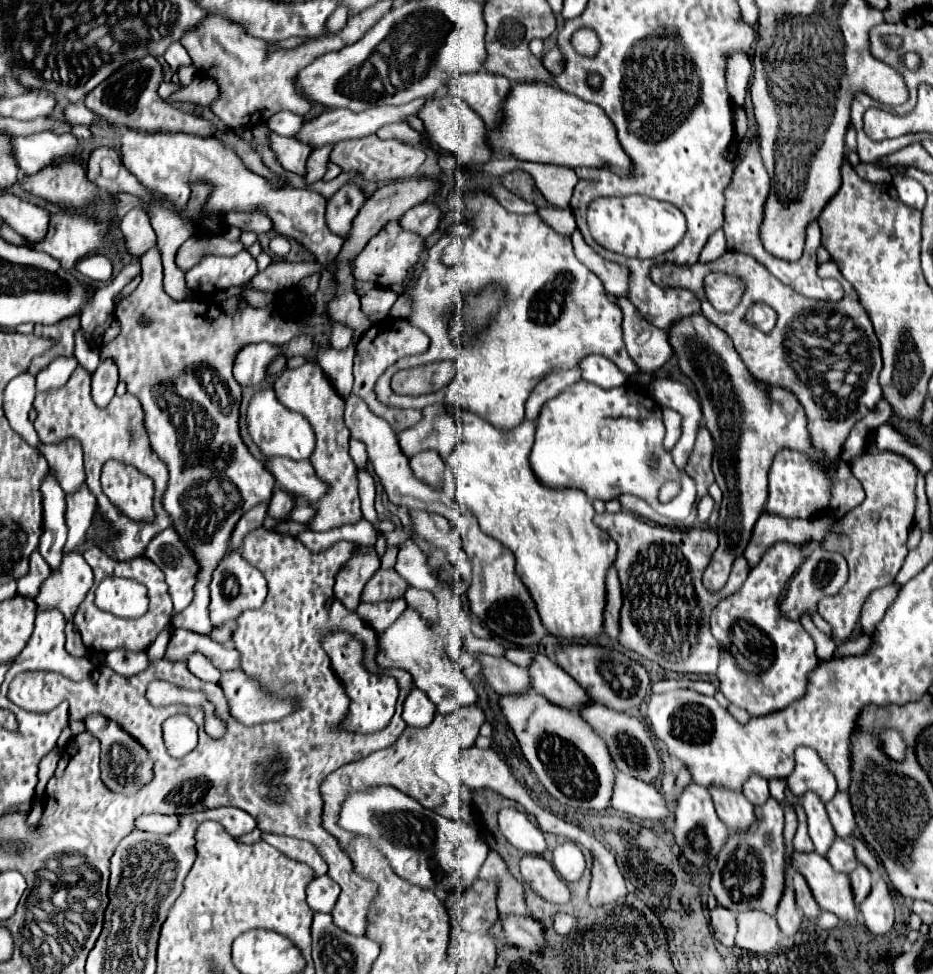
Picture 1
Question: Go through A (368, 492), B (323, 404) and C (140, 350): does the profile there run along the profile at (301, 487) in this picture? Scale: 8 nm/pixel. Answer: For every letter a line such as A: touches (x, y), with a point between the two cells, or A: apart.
A: apart
B: touches (319, 479)
C: touches (270, 473)

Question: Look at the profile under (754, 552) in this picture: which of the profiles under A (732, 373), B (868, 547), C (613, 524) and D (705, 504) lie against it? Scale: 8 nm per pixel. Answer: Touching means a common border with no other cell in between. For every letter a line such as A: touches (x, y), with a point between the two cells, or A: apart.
A: touches (752, 531)
B: touches (827, 531)
C: touches (746, 561)
D: apart

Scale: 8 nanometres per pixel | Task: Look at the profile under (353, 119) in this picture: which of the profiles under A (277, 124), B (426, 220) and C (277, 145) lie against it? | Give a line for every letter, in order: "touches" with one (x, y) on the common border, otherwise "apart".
A: touches (299, 127)
B: apart
C: touches (302, 143)

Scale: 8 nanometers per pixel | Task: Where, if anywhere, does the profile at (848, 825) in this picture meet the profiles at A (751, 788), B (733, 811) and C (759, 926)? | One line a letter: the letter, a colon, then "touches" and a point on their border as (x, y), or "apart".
A: apart
B: apart
C: apart

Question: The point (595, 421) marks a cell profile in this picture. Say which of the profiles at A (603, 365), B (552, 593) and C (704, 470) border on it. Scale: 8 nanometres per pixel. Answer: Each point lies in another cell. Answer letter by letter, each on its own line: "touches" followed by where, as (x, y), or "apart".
A: touches (601, 386)
B: touches (541, 482)
C: touches (693, 483)

